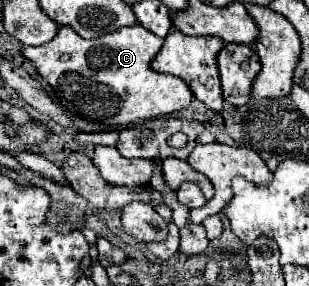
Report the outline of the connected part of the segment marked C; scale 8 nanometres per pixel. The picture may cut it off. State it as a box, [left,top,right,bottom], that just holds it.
[20,24,194,132]

